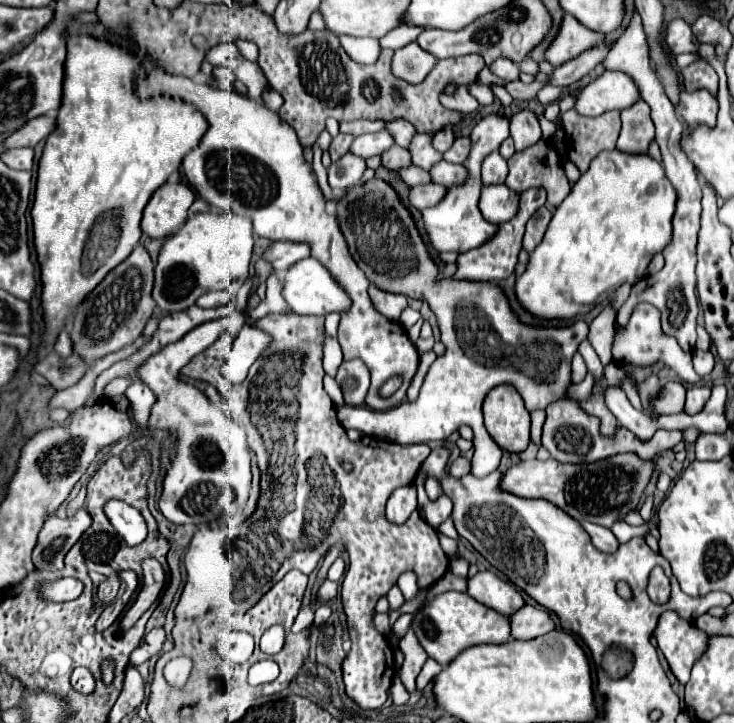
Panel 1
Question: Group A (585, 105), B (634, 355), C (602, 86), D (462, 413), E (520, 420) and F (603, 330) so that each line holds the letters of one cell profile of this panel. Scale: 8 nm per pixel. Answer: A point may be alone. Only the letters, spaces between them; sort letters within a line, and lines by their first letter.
A C
B
D
E
F

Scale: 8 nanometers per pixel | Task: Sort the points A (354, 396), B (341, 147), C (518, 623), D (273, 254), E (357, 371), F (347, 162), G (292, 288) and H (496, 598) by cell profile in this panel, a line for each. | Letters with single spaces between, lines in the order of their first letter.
A E
B
C
D
F
G
H

